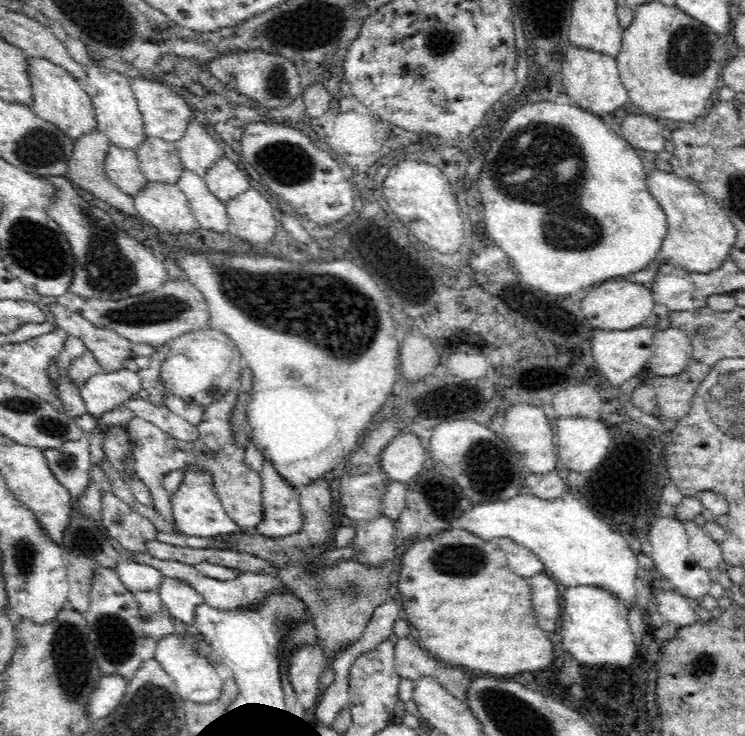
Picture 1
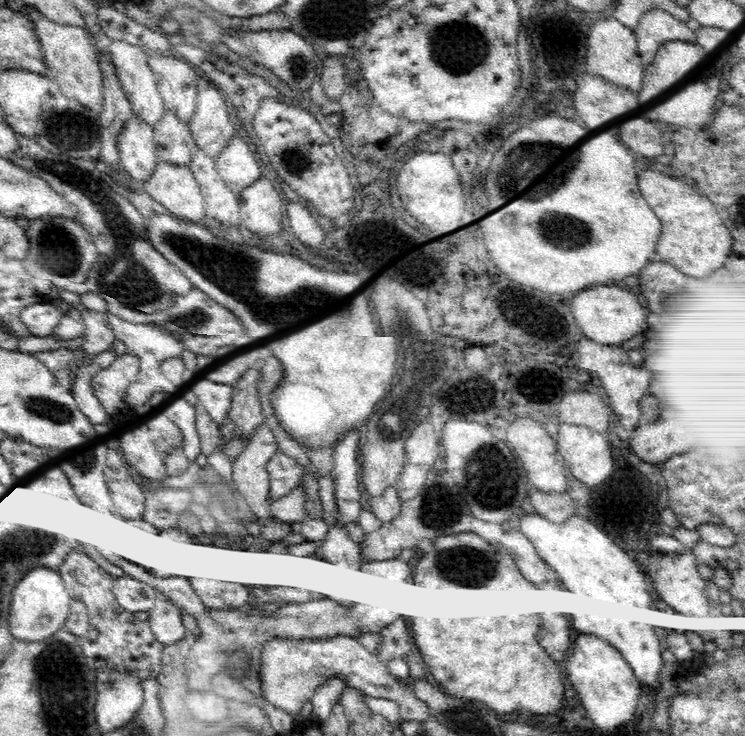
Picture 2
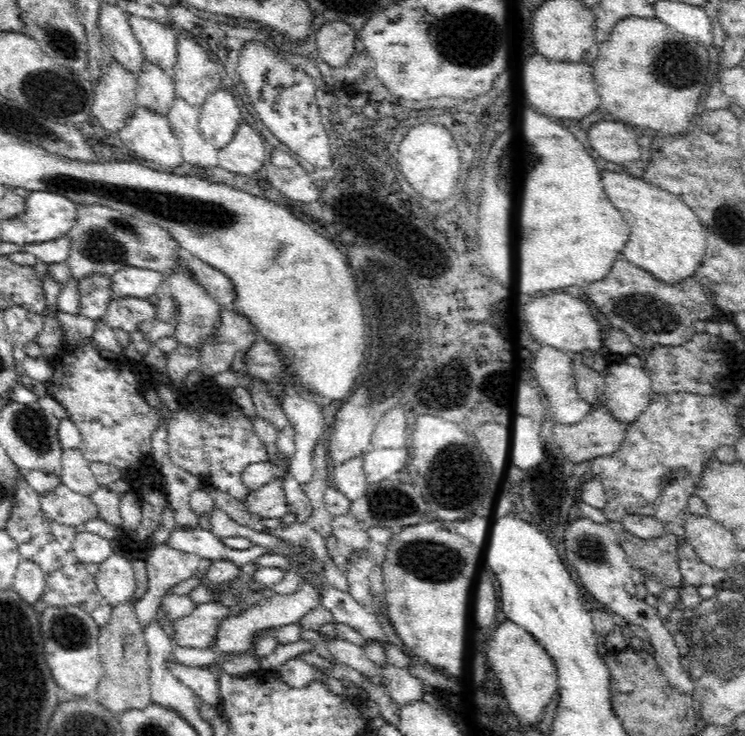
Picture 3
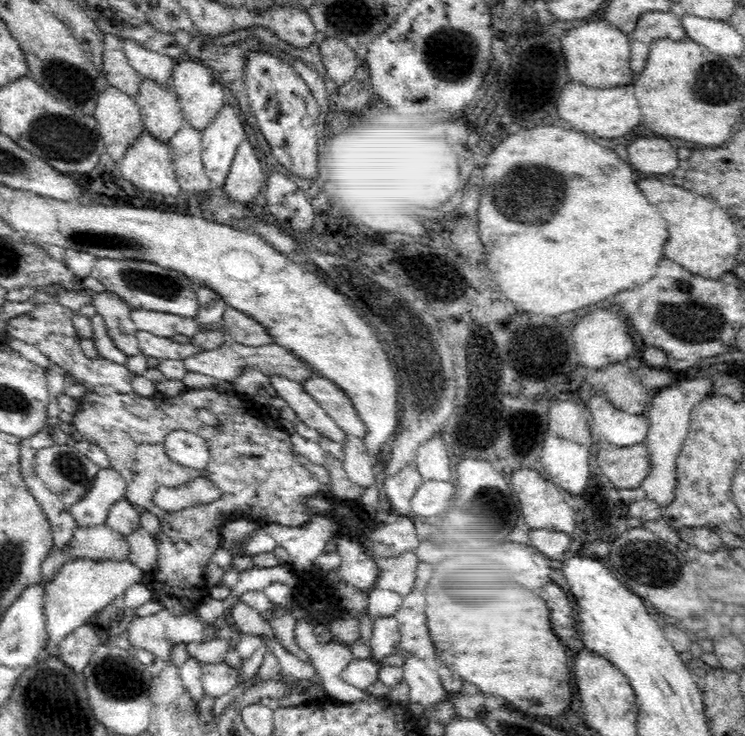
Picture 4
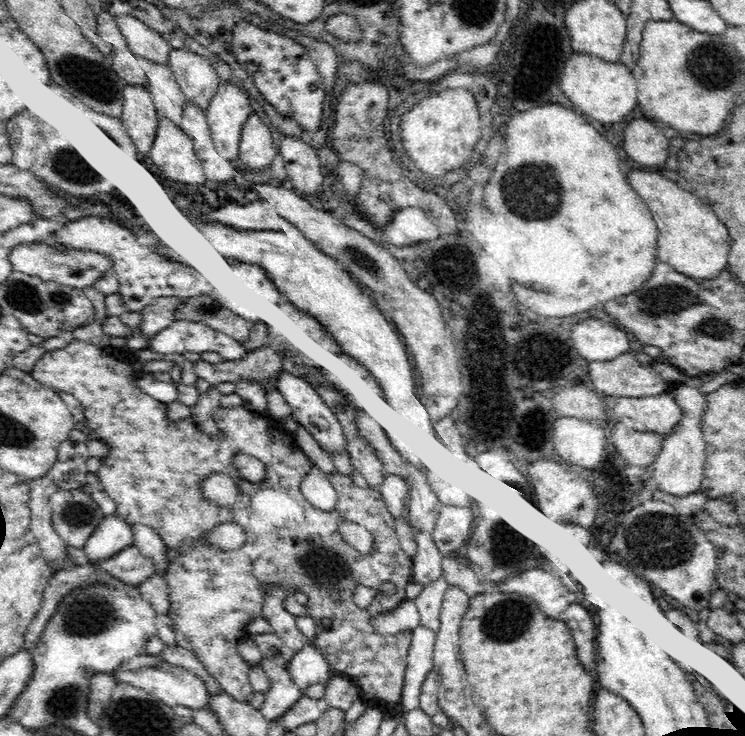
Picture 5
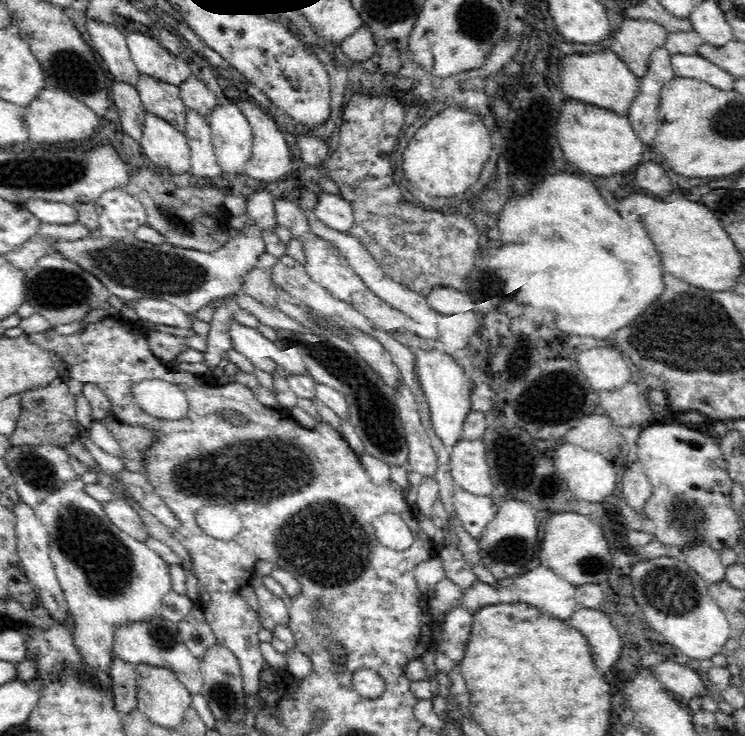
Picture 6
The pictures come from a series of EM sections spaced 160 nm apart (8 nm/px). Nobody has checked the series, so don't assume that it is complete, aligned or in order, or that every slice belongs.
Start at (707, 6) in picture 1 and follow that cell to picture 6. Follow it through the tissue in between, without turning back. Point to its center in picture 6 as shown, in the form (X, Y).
(696, 67)

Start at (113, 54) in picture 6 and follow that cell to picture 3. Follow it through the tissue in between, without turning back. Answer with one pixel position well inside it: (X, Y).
(116, 26)

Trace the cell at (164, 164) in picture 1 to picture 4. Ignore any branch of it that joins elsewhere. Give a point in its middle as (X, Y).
(162, 116)

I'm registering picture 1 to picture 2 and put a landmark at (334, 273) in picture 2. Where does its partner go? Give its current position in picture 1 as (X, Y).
(323, 258)

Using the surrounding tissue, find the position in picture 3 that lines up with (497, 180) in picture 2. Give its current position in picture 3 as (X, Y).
(496, 171)

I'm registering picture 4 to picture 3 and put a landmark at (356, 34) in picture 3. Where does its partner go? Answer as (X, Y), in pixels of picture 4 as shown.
(352, 60)

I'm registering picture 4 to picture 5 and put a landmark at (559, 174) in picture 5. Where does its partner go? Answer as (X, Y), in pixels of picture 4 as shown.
(552, 185)

